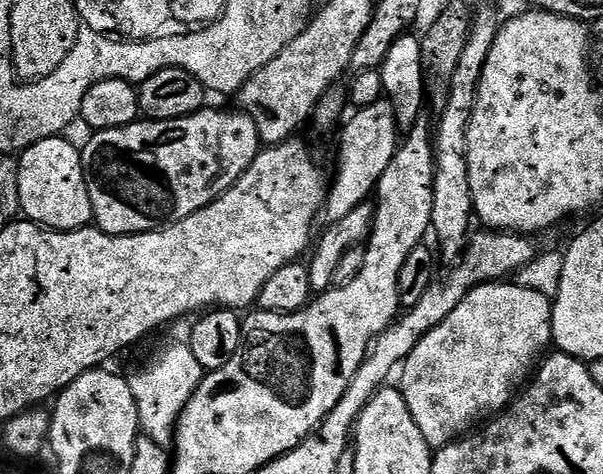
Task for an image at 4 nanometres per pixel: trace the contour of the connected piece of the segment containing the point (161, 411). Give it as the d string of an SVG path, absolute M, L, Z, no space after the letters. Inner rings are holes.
M183 341L157 351L135 375L130 375L133 400L137 400L139 429L145 437L157 440L157 444L165 447L172 445L179 413L183 411L183 405L191 399L193 392L201 384L204 373L203 366L197 364L197 356L193 356L190 345Z

